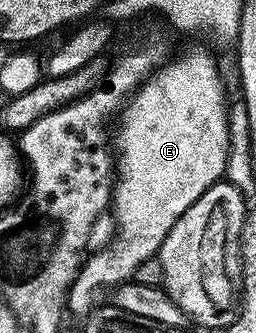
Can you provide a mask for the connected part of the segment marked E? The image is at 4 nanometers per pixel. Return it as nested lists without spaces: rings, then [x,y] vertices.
[[[190,49],[187,53],[182,53],[178,58],[167,60],[162,68],[155,73],[150,74],[145,81],[139,85],[129,101],[126,102],[121,114],[120,120],[117,122],[118,134],[113,134],[112,149],[116,154],[116,180],[112,190],[112,214],[118,220],[118,241],[114,242],[110,250],[103,255],[99,261],[93,259],[87,260],[83,264],[82,269],[78,273],[78,277],[74,281],[74,286],[70,288],[69,308],[74,309],[83,315],[89,314],[95,308],[98,296],[102,293],[105,285],[118,287],[123,283],[129,282],[141,270],[142,265],[148,263],[158,253],[158,250],[166,244],[166,236],[172,231],[172,227],[182,218],[184,211],[188,211],[188,207],[192,207],[192,203],[196,203],[196,199],[200,199],[200,195],[204,195],[204,191],[208,191],[208,187],[212,187],[217,181],[223,180],[226,172],[226,156],[228,155],[228,119],[226,118],[226,106],[228,104],[228,92],[226,93],[226,85],[222,82],[222,77],[218,74],[218,61],[206,49]]]

